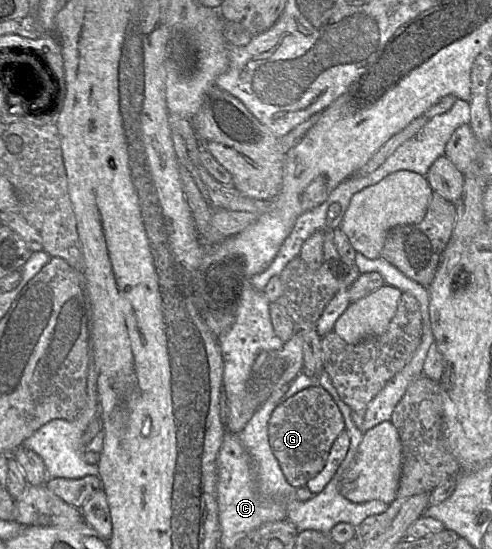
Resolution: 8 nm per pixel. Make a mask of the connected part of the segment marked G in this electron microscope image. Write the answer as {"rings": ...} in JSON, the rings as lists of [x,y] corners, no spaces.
{"rings":[[[312,385],[282,400],[268,422],[269,443],[288,483],[305,486],[325,466],[332,444],[345,430],[344,417],[332,396],[320,385]]]}

